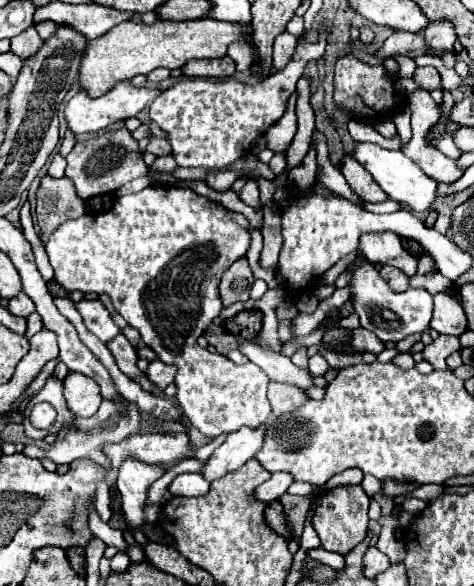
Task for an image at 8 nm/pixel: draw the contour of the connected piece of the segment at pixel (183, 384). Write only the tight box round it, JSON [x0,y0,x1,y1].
[47,184,271,438]

